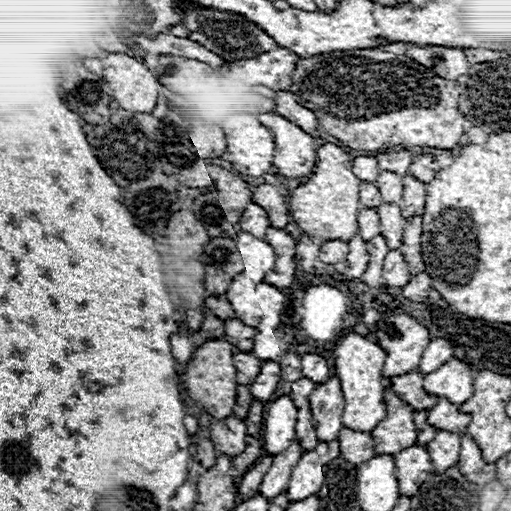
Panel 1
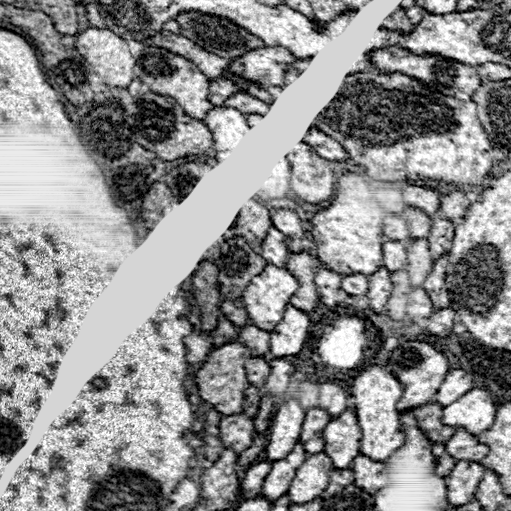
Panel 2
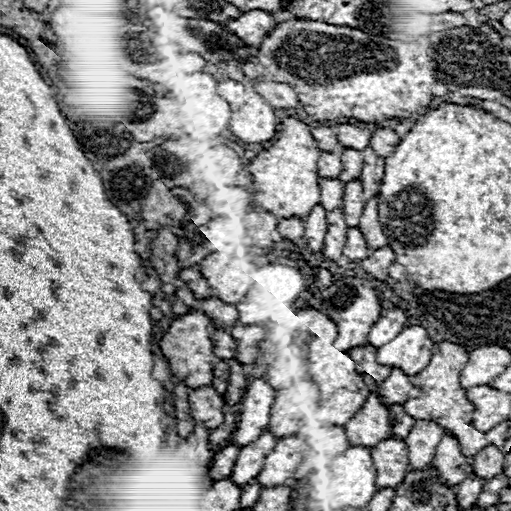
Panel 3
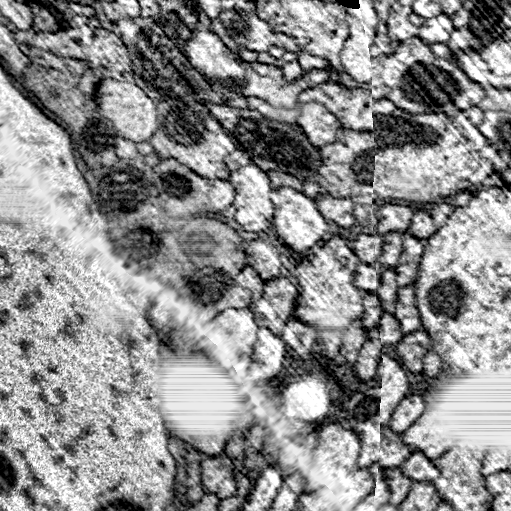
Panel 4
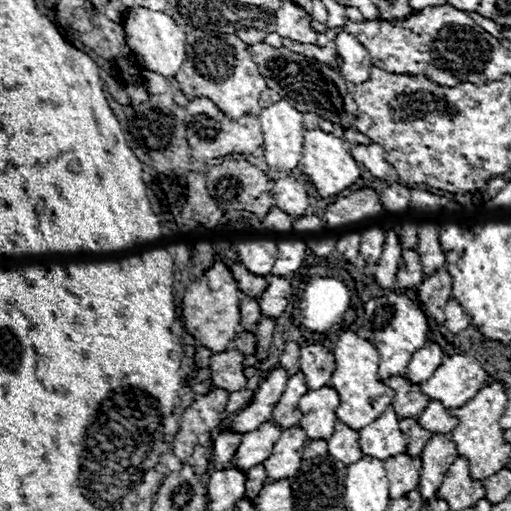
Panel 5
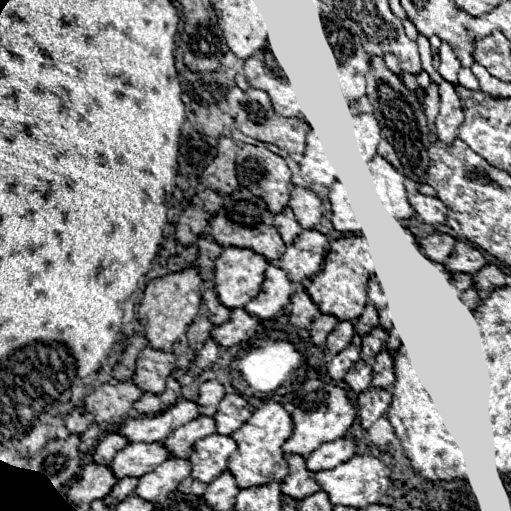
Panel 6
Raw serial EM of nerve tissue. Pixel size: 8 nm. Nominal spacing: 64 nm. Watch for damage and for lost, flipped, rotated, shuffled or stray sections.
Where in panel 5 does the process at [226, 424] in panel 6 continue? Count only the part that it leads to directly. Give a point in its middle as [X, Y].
[318, 363]

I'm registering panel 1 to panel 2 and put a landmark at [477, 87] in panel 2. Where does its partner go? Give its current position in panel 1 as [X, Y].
[465, 69]

